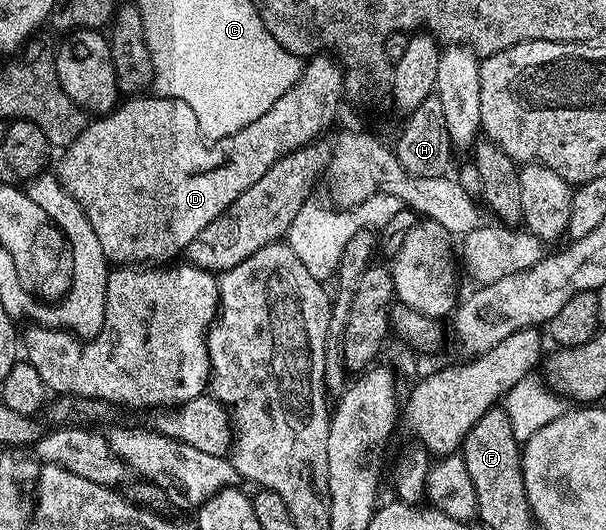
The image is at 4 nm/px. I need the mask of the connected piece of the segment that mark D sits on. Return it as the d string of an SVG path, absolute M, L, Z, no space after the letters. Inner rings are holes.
M323 54L313 56L305 64L302 76L292 85L292 89L288 89L288 93L284 93L284 97L280 97L280 101L276 101L272 105L272 109L268 109L268 113L264 113L264 117L252 121L252 125L248 125L235 135L226 135L223 139L215 139L213 142L208 141L203 135L200 125L196 121L196 113L192 113L192 105L184 105L184 101L179 99L142 98L146 97L127 98L125 101L119 102L110 114L87 122L80 137L76 137L76 141L72 141L72 145L61 152L62 160L58 163L58 171L56 170L58 186L65 189L82 206L96 233L96 238L100 240L100 249L104 249L107 260L114 265L166 265L169 264L166 263L169 259L174 259L177 255L181 256L190 246L191 241L208 225L212 225L212 221L216 221L216 217L220 217L229 209L232 201L236 201L236 197L240 197L240 193L244 193L252 185L256 185L256 181L260 181L260 177L264 177L264 173L268 173L268 169L272 169L276 160L283 159L288 153L315 142L321 136L318 135L321 131L326 131L333 125L334 118L338 115L338 106L344 103L344 71L333 58L326 58Z

